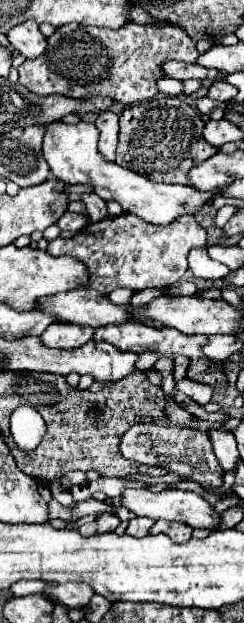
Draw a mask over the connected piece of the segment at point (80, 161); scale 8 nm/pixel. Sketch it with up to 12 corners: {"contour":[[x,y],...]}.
{"contour":[[52,122],[50,172],[156,226],[196,216],[214,190],[152,182],[98,152],[92,122]]}

